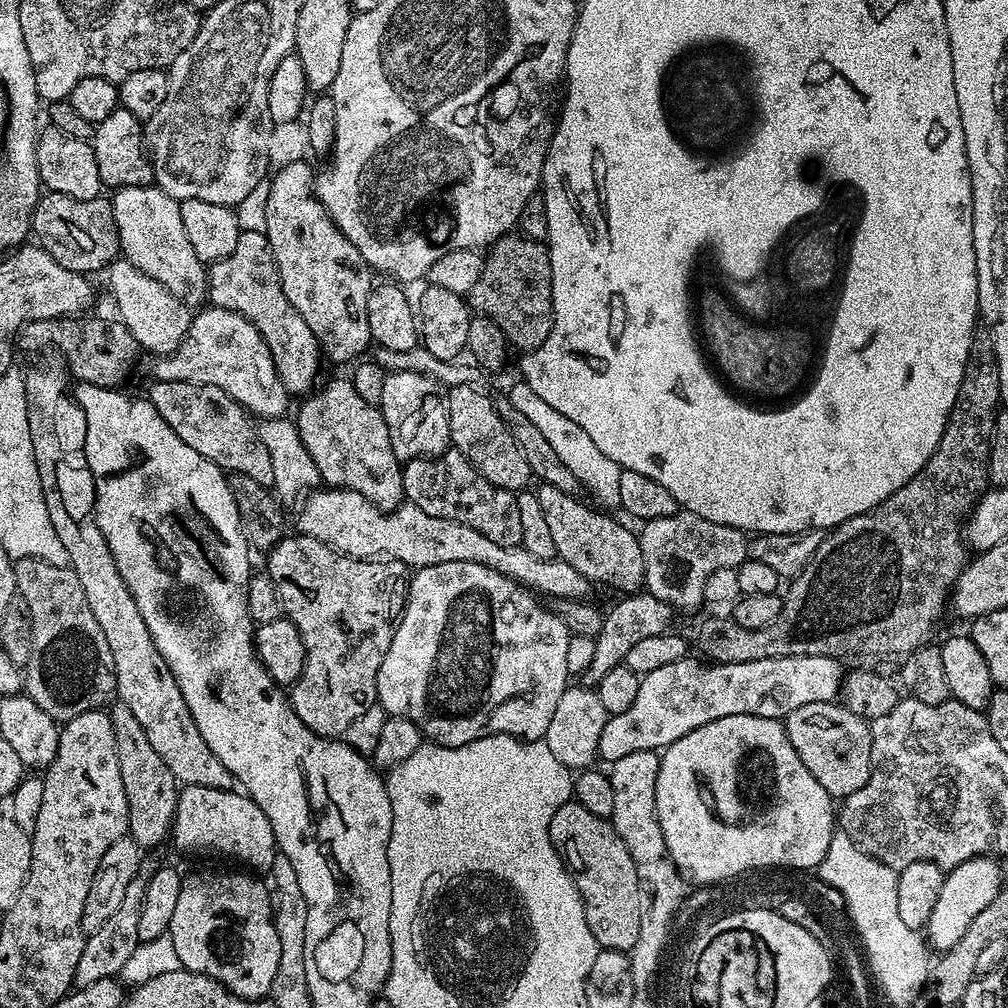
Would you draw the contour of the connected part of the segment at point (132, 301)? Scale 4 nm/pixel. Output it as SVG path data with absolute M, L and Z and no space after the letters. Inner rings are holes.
M118 258L109 264L106 269L107 276L112 300L116 303L115 315L126 326L126 330L134 334L141 349L156 356L168 356L178 350L188 333L194 315L193 309L174 298L174 294L170 294L170 290L162 286L162 282L154 282L150 274L142 274L142 270L138 270L138 266L134 266L129 260Z

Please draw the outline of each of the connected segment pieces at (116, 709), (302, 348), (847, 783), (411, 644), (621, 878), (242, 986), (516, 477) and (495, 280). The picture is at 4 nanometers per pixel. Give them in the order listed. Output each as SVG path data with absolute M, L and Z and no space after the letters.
M113 703L110 715L114 726L114 746L118 750L118 770L122 770L122 786L128 803L128 835L141 850L156 848L172 835L178 782L174 774L170 774L166 762L162 762L154 751L154 746L150 746L150 738L146 738L146 730L142 730L130 706Z
M241 231L234 251L208 268L207 299L211 307L234 310L252 322L258 334L262 334L274 358L278 378L289 394L300 398L317 387L316 375L320 372L320 360L322 361L320 339L314 330L310 330L310 326L306 326L306 318L302 318L302 314L290 306L290 298L286 298L282 290L270 242L263 231Z
M828 701L799 707L798 710L792 711L788 717L785 717L784 725L791 745L794 746L795 753L801 758L802 764L806 766L810 774L818 779L822 788L833 799L842 800L868 784L873 765L872 730L869 721L863 716L854 714L841 703Z
M442 562L415 569L408 581L408 599L403 601L402 611L395 625L396 633L390 642L390 650L386 650L386 658L382 658L382 666L378 670L376 687L378 704L384 708L389 717L401 716L416 724L425 741L441 744L447 748L457 748L483 736L498 734L516 736L520 740L543 740L546 726L550 726L550 718L558 707L558 698L562 698L562 694L570 686L570 673L566 670L566 646L570 633L556 615L545 605L543 608L535 599L537 597L528 588L512 580L511 577L498 574L474 562Z
M569 802L557 810L554 818L550 818L548 833L550 842L576 877L586 922L597 945L631 953L638 942L638 930L645 919L642 915L642 900L640 904L642 885L638 870L634 870L634 858L630 858L626 842L618 838L611 819L590 814L586 806Z
M247 871L244 872L196 872L193 876L185 875L182 879L182 890L178 890L178 903L174 910L174 918L170 918L167 935L172 937L174 951L178 954L178 962L183 971L214 978L219 984L230 989L235 996L241 996L247 1000L263 1000L271 993L274 974L278 974L278 958L282 958L282 942L278 938L278 930L274 919L274 900L269 889L266 884L266 889L264 889L262 881L247 876L247 874L252 874Z
M463 384L448 388L448 417L450 418L450 444L455 451L472 463L474 470L482 474L494 486L505 488L507 492L519 493L533 483L534 477L526 462L526 454L518 450L514 434L508 423L498 414L495 399L475 384Z
M519 234L503 236L487 249L482 274L470 294L473 313L489 316L513 349L533 352L552 329L552 271L547 243Z

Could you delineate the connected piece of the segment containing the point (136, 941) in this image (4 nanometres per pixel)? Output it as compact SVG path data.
M141 859L140 869L134 878L130 878L130 886L126 886L126 895L122 898L122 906L110 914L110 919L103 926L98 926L84 941L82 958L78 958L76 967L76 988L84 988L99 980L119 977L122 966L126 966L126 958L134 954L134 950L141 944L138 934L138 918L142 918L142 906L146 902L148 879L156 873L157 861Z

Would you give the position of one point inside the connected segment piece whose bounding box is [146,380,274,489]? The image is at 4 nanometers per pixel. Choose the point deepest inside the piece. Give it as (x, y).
(207, 419)

